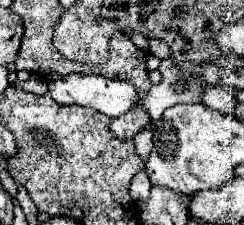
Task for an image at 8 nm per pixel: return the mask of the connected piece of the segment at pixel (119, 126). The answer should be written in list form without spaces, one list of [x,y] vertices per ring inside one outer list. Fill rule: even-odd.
[[[134,104],[132,110],[122,114],[122,116],[118,116],[118,118],[112,118],[108,128],[118,140],[130,140],[130,136],[140,132],[142,126],[146,126],[148,122],[150,122],[150,116],[144,110],[144,106]]]

